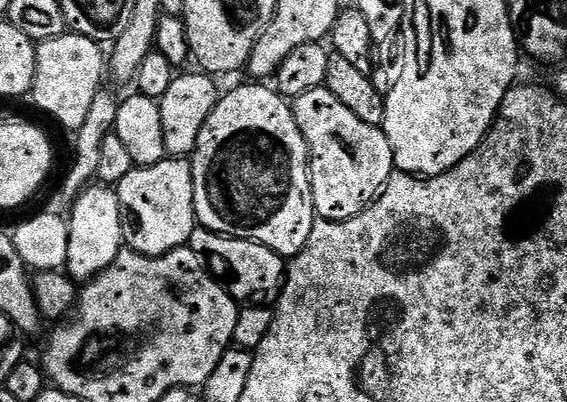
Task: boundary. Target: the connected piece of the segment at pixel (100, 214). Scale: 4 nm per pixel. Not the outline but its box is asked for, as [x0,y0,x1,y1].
[66,185,125,281]

